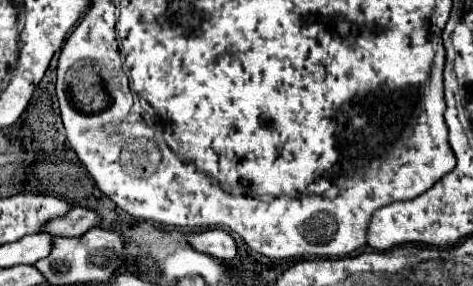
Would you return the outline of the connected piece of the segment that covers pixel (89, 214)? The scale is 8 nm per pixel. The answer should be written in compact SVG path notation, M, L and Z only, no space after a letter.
M73 207L63 219L53 219L45 225L43 231L51 235L61 235L61 237L79 237L87 233L93 227L99 227L101 219L95 211L85 209L85 207Z

